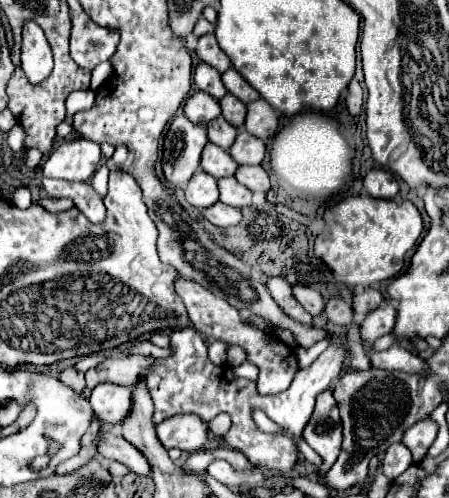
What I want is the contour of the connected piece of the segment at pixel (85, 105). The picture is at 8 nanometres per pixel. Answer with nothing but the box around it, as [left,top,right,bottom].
[66,90,94,116]

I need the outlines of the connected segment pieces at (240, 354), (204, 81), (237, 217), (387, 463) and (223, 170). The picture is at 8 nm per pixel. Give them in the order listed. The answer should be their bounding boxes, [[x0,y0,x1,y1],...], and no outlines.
[[227,345,246,366],[194,62,228,100],[202,202,242,228],[382,444,412,480],[202,142,238,178]]

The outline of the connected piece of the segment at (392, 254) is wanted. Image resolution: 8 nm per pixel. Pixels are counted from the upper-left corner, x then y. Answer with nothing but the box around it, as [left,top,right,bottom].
[314,170,424,286]

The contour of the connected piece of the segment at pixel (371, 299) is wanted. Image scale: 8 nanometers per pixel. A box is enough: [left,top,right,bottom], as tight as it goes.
[354,288,382,318]

